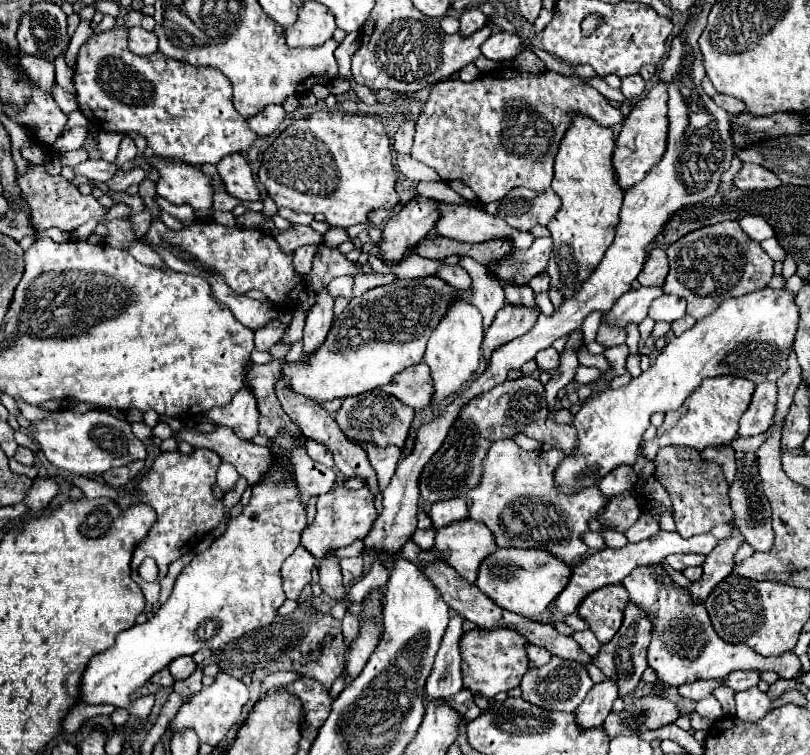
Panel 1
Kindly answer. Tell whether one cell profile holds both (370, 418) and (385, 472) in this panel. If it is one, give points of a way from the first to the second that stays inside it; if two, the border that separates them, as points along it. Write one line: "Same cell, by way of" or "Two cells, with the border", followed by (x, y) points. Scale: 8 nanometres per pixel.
Two cells, with the border (358, 442), (369, 441), (369, 443), (374, 443), (375, 445), (377, 445), (377, 447), (388, 447), (389, 445), (401, 447)

